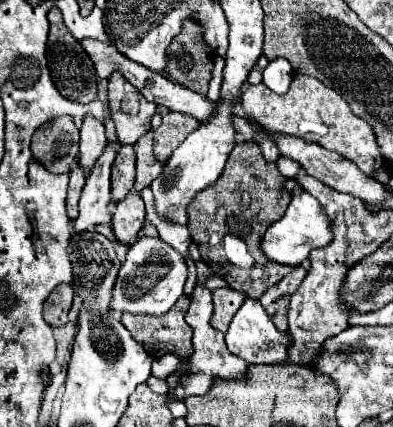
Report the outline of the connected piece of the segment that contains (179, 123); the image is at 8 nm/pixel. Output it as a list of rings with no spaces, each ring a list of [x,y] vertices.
[[[168,113],[162,117],[162,125],[154,131],[154,157],[166,163],[174,151],[174,141],[186,139],[198,127],[200,123],[184,113]]]

